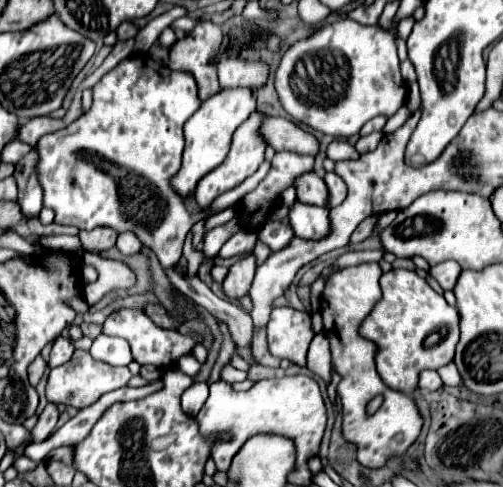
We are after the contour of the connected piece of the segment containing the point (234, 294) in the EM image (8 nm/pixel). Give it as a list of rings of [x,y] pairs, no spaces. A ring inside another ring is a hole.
[[[249,254],[249,256],[243,256],[239,262],[235,262],[231,268],[229,268],[229,274],[227,278],[223,280],[223,294],[233,302],[233,300],[239,300],[243,298],[249,288],[251,288],[251,282],[253,282],[253,276],[255,276],[255,256]]]

